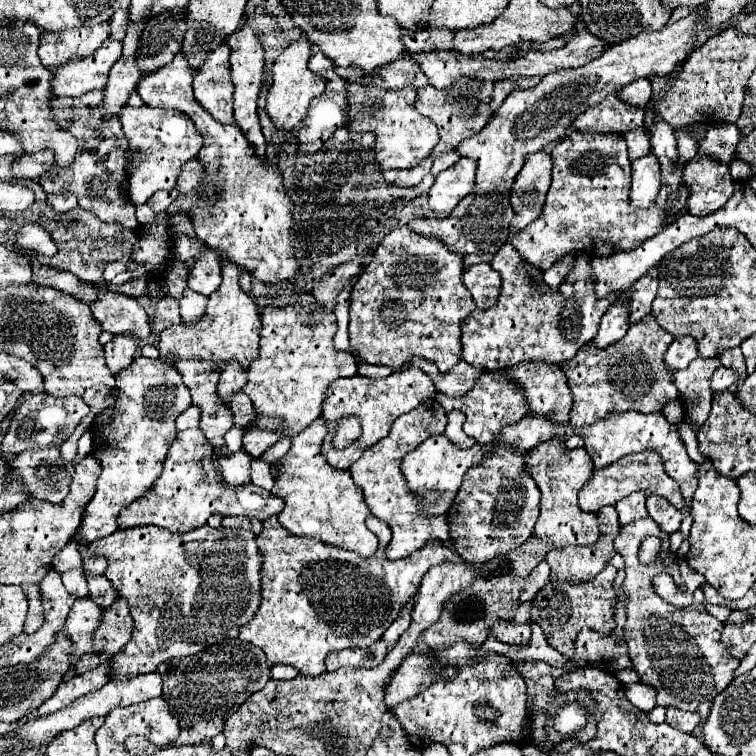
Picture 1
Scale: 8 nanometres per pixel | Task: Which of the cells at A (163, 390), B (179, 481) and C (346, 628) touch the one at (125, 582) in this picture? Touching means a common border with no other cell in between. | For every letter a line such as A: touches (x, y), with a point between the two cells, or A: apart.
A: touches (103, 536)
B: touches (162, 527)
C: touches (260, 585)

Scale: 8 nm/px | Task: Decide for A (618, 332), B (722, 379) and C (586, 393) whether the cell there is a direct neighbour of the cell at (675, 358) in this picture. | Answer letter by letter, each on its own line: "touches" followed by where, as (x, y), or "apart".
A: apart
B: apart
C: touches (664, 359)

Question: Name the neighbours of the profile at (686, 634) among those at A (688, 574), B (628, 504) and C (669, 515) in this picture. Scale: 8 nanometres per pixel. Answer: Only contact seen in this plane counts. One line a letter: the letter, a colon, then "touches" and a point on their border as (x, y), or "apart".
A: touches (680, 575)
B: touches (633, 520)
C: touches (658, 525)

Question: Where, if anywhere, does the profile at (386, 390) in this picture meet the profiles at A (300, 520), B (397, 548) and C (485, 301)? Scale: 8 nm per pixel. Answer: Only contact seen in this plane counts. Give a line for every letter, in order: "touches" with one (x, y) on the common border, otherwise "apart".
A: touches (323, 454)
B: touches (389, 430)
C: apart

